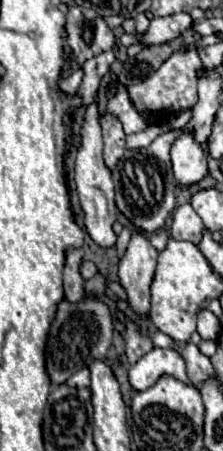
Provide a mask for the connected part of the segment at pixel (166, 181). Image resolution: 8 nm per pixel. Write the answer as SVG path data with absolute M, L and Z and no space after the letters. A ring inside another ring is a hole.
M180 132L160 134L148 148L126 150L120 162L112 170L112 180L116 184L116 206L120 212L140 230L154 232L166 224L176 200L174 200L174 174L170 164L170 146Z

